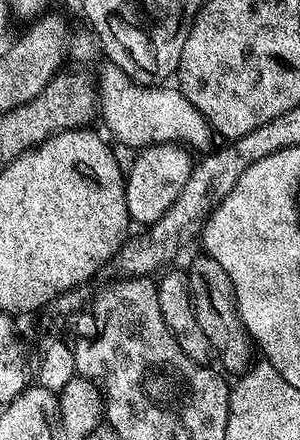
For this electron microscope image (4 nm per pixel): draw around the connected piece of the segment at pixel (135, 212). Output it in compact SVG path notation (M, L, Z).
M180 144L145 146L135 156L137 158L133 160L132 167L127 167L124 184L128 216L133 222L151 224L157 222L178 200L186 182L190 180L194 158Z

